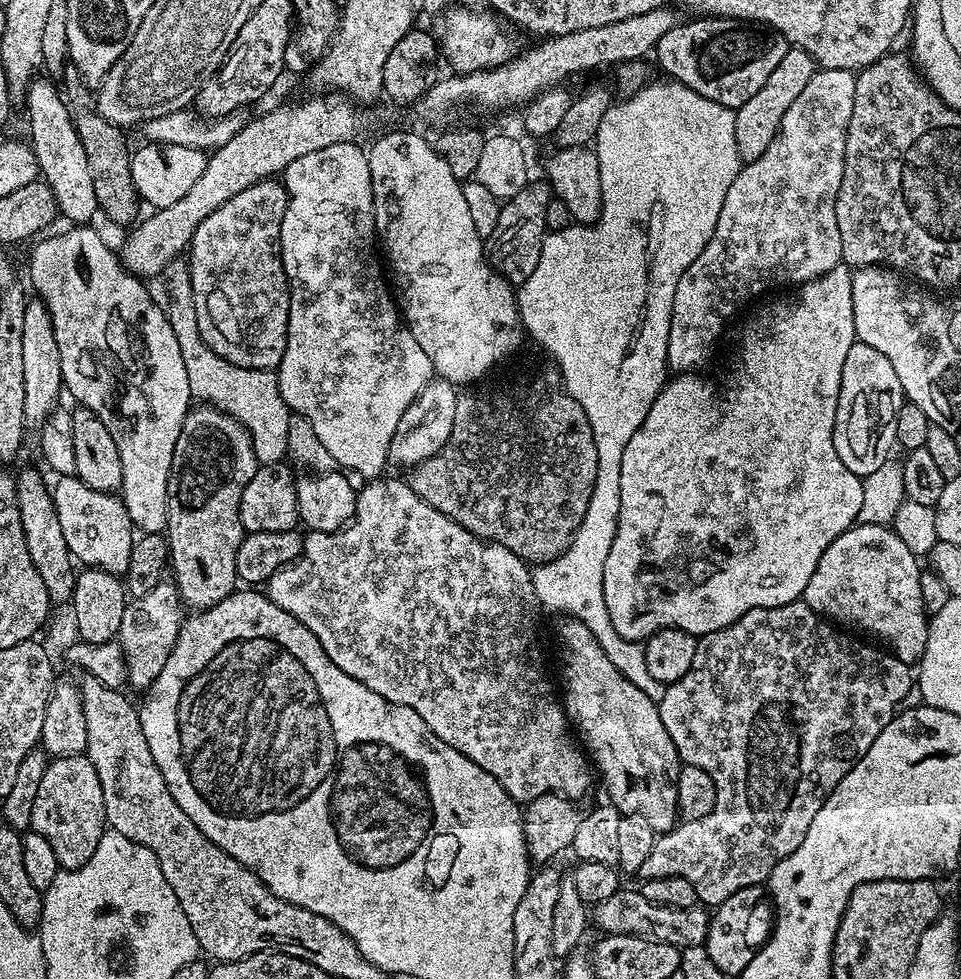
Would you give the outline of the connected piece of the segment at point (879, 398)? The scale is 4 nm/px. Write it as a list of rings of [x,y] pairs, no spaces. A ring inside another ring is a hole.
[[[854,343],[842,366],[842,386],[838,390],[838,410],[834,418],[834,450],[842,458],[842,466],[858,477],[874,474],[885,464],[897,447],[898,410],[906,402],[898,373],[890,366],[890,358],[874,350],[874,346]]]

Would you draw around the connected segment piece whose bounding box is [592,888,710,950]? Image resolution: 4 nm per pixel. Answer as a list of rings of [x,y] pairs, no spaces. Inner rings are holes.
[[[621,888],[613,897],[606,898],[606,902],[595,905],[592,910],[592,920],[600,926],[600,932],[605,935],[626,934],[627,936],[651,935],[655,940],[666,939],[670,946],[681,950],[690,946],[698,946],[706,942],[708,934],[708,922],[710,912],[707,907],[697,906],[694,908],[669,908],[667,912],[662,907],[656,907],[647,901],[639,892],[639,889]],[[664,916],[668,916],[668,933],[664,933],[662,926]]]

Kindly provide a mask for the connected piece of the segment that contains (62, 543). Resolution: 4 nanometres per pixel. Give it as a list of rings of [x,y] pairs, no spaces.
[[[24,468],[21,472],[17,471],[15,477],[22,530],[26,534],[26,548],[30,550],[30,558],[34,558],[38,574],[42,574],[42,582],[46,582],[48,597],[54,602],[71,601],[78,568],[72,559],[72,551],[66,546],[66,534],[62,534],[62,526],[58,523],[50,484],[44,481],[43,474],[36,468]]]

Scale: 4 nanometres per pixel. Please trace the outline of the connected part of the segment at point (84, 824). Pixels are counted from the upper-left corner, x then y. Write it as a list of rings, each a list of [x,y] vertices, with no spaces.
[[[87,754],[49,759],[46,774],[42,774],[42,782],[38,782],[38,794],[34,798],[34,810],[30,813],[30,818],[31,831],[42,834],[42,838],[50,842],[54,858],[58,858],[61,869],[81,868],[90,862],[94,850],[98,850],[98,842],[102,842],[108,819],[106,806],[102,802],[102,782],[98,782],[98,770],[94,770]]]

